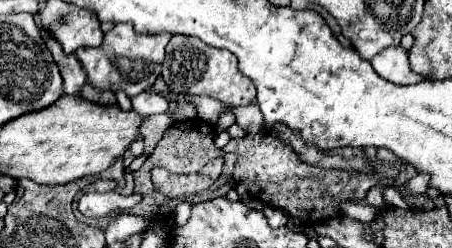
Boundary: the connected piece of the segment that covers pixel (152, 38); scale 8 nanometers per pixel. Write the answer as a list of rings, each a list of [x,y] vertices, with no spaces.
[[[117,23],[109,33],[105,33],[105,39],[99,47],[81,47],[79,51],[75,51],[75,55],[95,91],[125,91],[127,97],[135,97],[147,87],[151,87],[153,81],[159,77],[161,63],[165,57],[165,45],[169,43],[169,39],[171,35],[135,35],[129,23]]]

